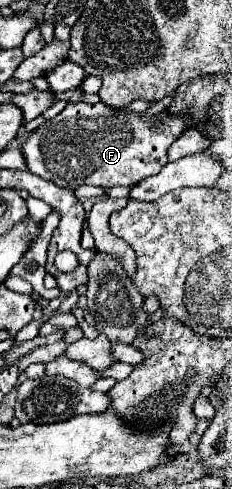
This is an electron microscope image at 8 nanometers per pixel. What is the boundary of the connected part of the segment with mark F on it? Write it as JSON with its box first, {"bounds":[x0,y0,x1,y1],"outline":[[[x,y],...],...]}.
{"bounds":[23,101,191,189],"outline":[[[101,101],[95,105],[69,103],[59,115],[33,131],[23,143],[27,169],[37,177],[67,189],[89,185],[89,181],[99,181],[97,187],[133,187],[161,171],[167,163],[169,145],[191,127],[191,119],[187,115],[169,111],[165,111],[165,115],[167,119],[157,125],[155,121],[161,119],[163,113],[143,119],[143,113],[113,109]]]}

